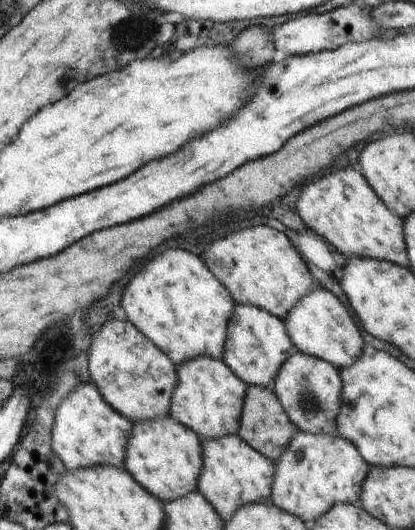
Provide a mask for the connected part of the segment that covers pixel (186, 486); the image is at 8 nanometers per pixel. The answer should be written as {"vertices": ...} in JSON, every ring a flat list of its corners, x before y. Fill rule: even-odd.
{"vertices":[[170,415,134,423,131,439,128,441,124,469,140,485,146,489,154,498,161,503,172,502,188,493,197,490,197,484,203,469,202,441,194,431,174,421]]}

